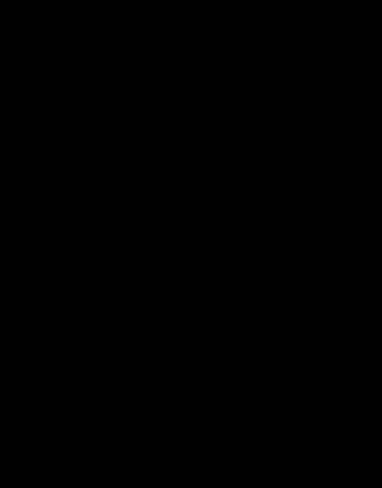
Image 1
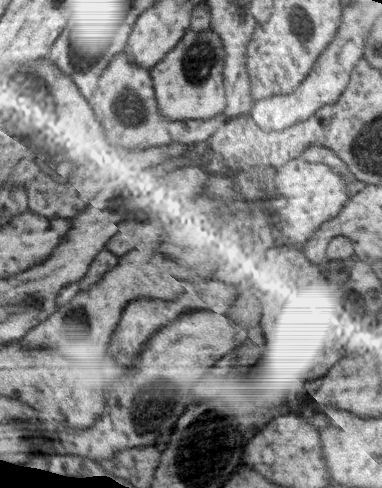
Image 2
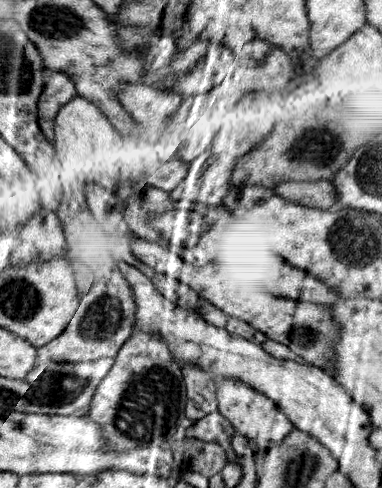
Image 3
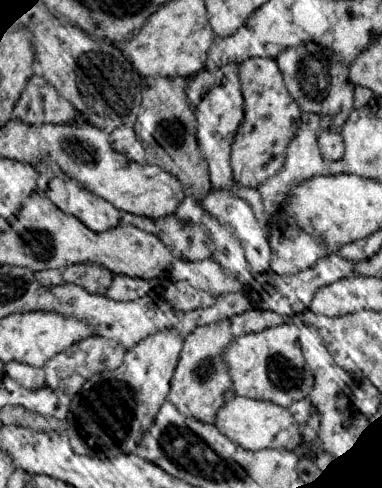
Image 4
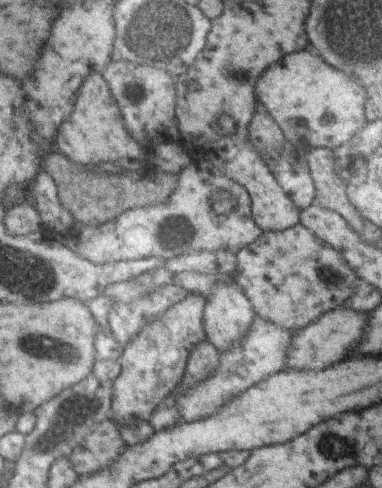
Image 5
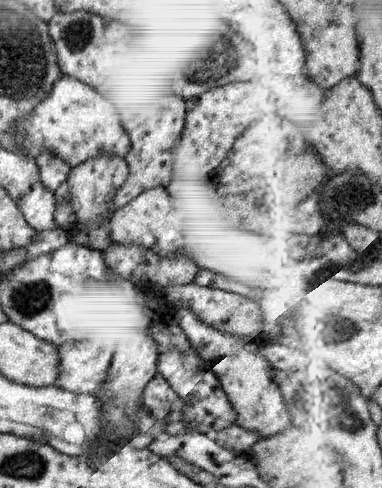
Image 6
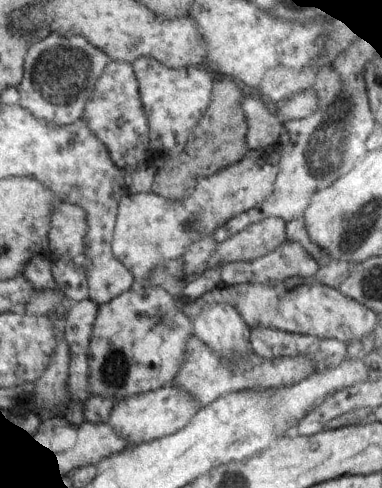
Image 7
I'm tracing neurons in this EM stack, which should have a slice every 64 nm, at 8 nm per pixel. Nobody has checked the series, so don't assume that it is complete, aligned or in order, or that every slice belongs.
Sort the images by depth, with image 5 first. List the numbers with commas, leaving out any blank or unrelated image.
5, 7, 6, 4, 2, 3

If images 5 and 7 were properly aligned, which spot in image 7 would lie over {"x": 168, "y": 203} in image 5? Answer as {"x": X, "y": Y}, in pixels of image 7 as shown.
{"x": 177, "y": 200}

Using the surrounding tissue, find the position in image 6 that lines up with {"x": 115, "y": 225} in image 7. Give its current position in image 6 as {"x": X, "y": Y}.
{"x": 137, "y": 199}

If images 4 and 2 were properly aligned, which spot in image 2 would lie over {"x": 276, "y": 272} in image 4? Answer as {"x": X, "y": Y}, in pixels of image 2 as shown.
{"x": 242, "y": 168}

